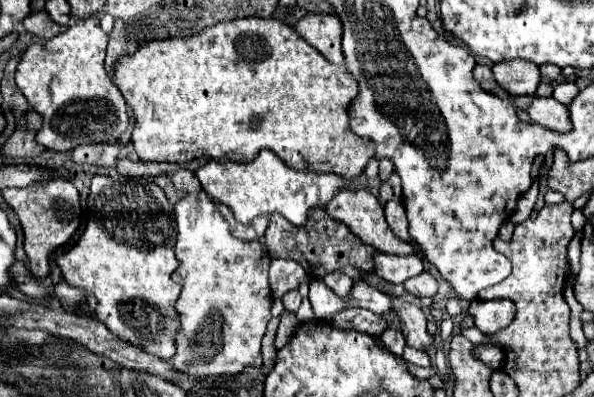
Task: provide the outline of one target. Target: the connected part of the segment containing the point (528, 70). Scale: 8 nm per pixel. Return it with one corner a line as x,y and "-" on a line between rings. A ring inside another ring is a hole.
523,59
495,63
493,77
499,83
499,87
503,91
507,91
511,97
521,97
521,95
533,97
537,91
537,85
541,81
539,67
535,63
523,61

